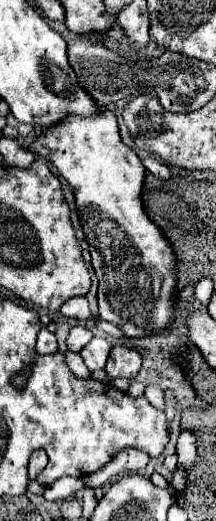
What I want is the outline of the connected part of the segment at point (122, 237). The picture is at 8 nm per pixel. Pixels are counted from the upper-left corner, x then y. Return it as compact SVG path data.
M100 109L90 117L66 117L62 125L54 125L54 129L44 129L40 137L32 141L30 151L34 155L48 157L74 191L84 235L90 243L92 267L98 277L98 317L102 321L114 323L124 331L126 337L132 339L162 333L170 325L172 313L176 309L176 257L168 239L144 213L142 181L146 169L136 151L122 143L114 113L108 109Z

